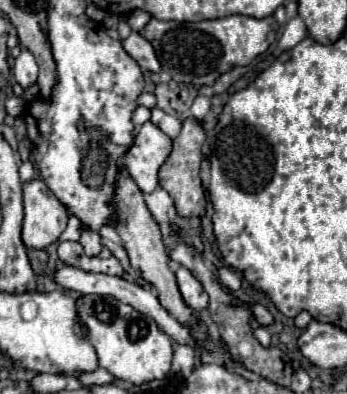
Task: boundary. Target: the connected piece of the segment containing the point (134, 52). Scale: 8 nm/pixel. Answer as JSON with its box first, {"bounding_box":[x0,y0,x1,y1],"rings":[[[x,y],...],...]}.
{"bounding_box":[122,31,160,71],"rings":[[[136,31],[130,33],[128,39],[122,41],[126,53],[142,67],[142,69],[148,69],[148,71],[160,71],[160,65],[158,65],[158,59],[154,57],[154,49],[152,45]]]}

